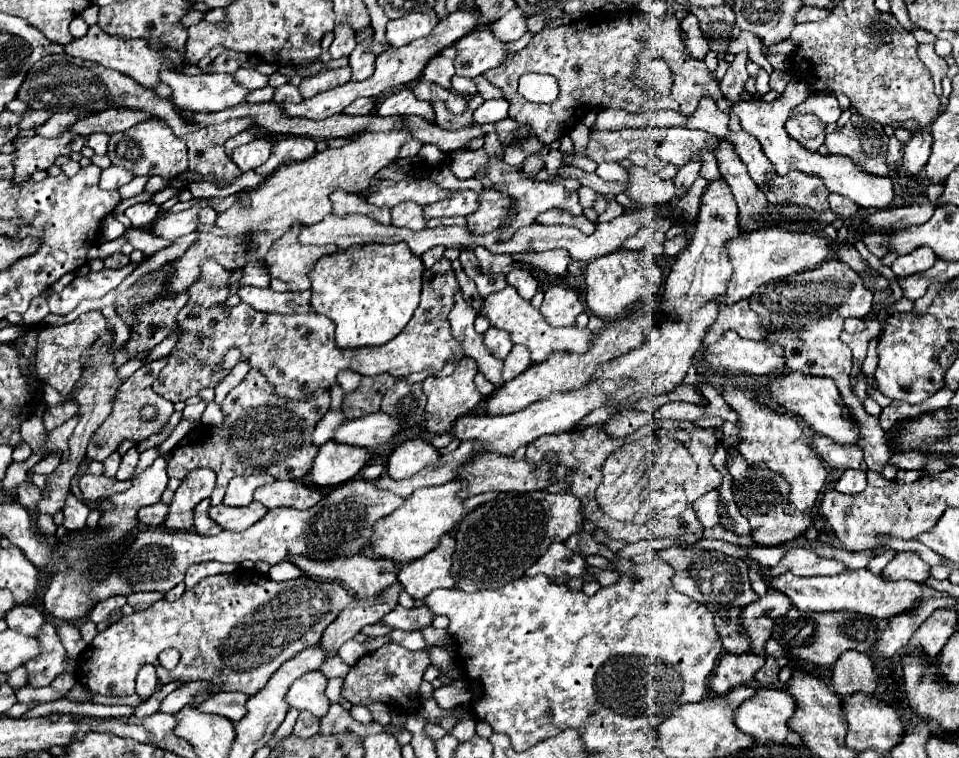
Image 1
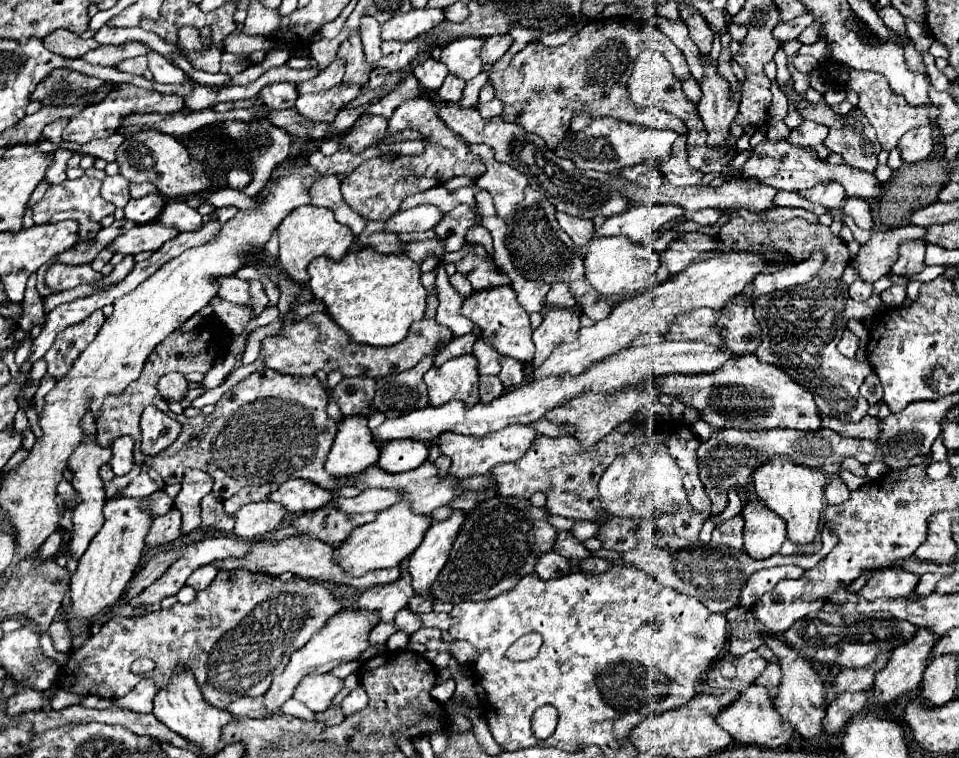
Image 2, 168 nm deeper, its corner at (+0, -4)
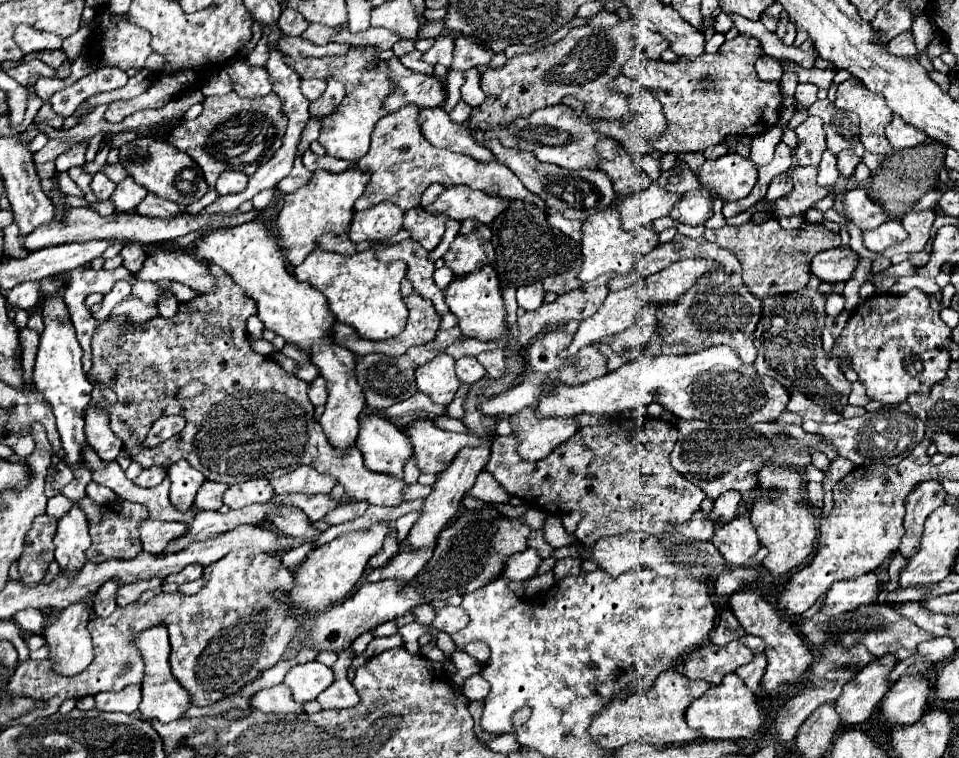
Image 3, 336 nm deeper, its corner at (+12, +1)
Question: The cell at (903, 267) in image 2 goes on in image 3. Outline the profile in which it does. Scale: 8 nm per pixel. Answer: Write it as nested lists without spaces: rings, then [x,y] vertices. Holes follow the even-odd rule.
[[[890,220],[890,222],[884,222],[882,226],[878,228],[872,228],[872,230],[864,230],[862,232],[862,240],[864,240],[864,246],[870,250],[870,252],[884,252],[888,246],[896,244],[896,242],[902,242],[906,238],[906,230],[904,226],[900,224],[900,220]]]

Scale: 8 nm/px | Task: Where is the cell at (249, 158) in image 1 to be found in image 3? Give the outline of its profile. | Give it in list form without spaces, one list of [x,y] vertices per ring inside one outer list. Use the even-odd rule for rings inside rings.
[[[226,170],[220,174],[218,182],[216,182],[216,190],[218,194],[236,194],[240,190],[244,190],[244,186],[248,184],[248,176],[244,172],[232,172],[232,170]]]

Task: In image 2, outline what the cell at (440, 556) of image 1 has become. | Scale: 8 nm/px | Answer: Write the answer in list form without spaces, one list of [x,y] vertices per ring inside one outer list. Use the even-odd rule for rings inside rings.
[[[454,511],[446,521],[432,525],[420,547],[408,561],[408,571],[412,577],[414,591],[422,597],[432,595],[432,583],[438,579],[444,563],[448,561],[452,543],[464,521],[464,511]]]

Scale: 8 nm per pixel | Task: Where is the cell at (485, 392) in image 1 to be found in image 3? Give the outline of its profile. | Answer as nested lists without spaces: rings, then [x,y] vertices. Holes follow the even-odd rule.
[[[462,384],[460,388],[458,388],[458,392],[456,392],[456,398],[448,404],[448,408],[446,408],[446,416],[448,418],[462,418],[464,416],[464,400],[466,400],[466,394],[468,394],[468,390],[470,390],[472,386],[466,386],[466,384]]]

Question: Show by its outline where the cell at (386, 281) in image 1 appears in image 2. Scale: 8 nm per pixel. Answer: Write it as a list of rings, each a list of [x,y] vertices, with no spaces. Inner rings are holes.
[[[364,247],[362,251],[346,253],[340,261],[320,257],[308,265],[308,275],[308,287],[312,289],[314,299],[326,307],[328,315],[340,329],[348,333],[350,341],[354,343],[366,343],[374,347],[396,345],[408,335],[412,321],[422,319],[426,309],[426,289],[420,283],[420,265],[410,261],[404,253],[382,255],[378,251],[372,251],[370,247]]]

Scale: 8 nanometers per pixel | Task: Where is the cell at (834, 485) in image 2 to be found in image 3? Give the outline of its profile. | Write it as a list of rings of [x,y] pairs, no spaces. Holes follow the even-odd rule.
[[[808,482],[808,484],[806,484],[806,502],[812,502],[814,508],[822,508],[822,506],[824,506],[822,498],[824,498],[822,484],[818,484],[818,482]]]

